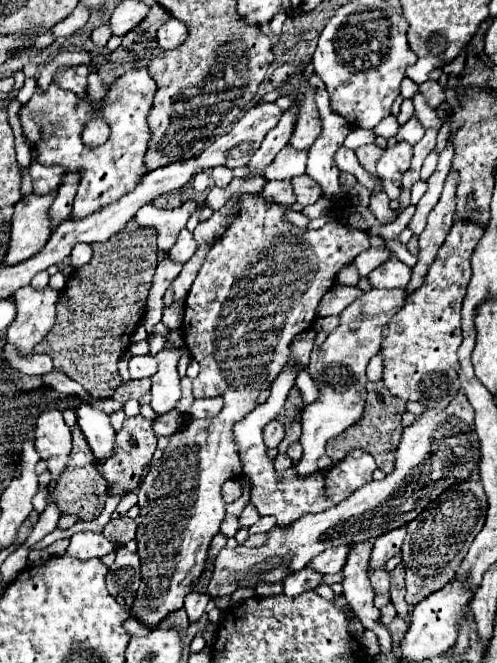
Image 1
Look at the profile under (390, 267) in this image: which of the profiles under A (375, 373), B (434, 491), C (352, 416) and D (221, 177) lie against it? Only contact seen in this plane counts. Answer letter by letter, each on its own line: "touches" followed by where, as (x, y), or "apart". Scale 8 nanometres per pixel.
A: apart
B: apart
C: touches (389, 288)
D: apart

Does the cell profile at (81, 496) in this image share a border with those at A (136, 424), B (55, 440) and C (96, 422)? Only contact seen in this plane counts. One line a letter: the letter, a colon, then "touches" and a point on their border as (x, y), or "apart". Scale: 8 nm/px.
A: touches (103, 477)
B: touches (68, 457)
C: touches (87, 443)

